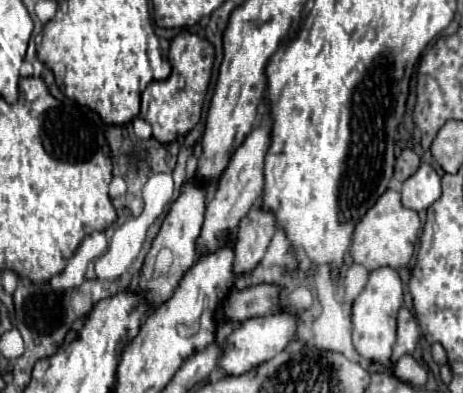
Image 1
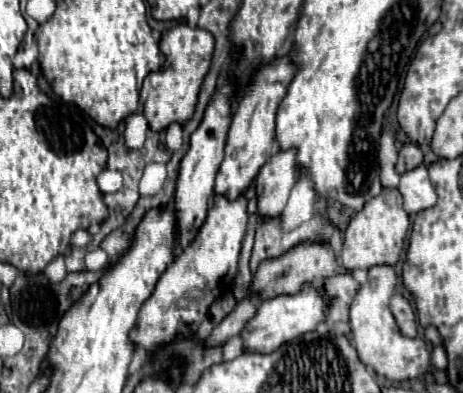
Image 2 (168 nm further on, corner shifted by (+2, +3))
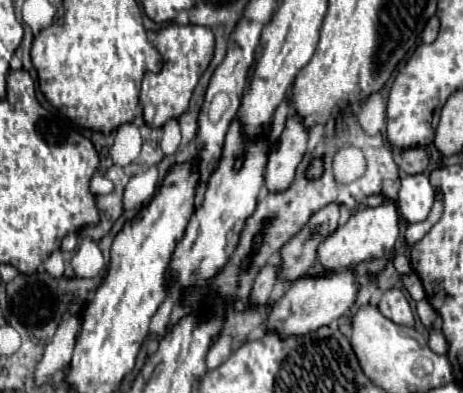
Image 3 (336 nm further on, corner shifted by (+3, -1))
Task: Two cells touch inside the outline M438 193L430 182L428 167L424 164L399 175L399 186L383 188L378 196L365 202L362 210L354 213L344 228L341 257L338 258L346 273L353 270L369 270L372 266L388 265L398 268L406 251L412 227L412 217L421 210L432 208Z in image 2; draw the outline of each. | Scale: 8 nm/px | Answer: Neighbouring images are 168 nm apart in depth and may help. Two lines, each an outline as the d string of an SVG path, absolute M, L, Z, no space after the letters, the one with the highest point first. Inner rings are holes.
M424 164L399 175L397 190L402 195L404 211L412 217L421 210L432 208L438 200L438 193L430 182L428 167Z
M397 187L383 188L378 196L365 202L362 210L351 216L347 225L343 230L341 257L338 258L346 273L357 269L367 271L376 265L400 266L412 227L412 216L404 211L402 195Z

